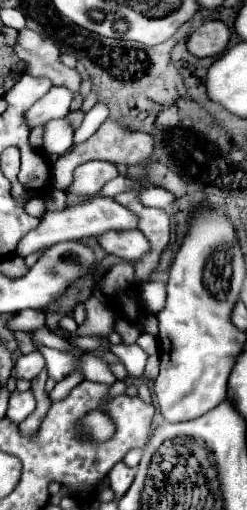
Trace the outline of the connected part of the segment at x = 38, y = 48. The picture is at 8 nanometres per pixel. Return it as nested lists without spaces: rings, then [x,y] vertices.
[[[22,29],[18,43],[16,43],[16,53],[26,63],[26,71],[30,75],[44,75],[54,85],[68,87],[74,93],[74,101],[72,101],[70,109],[80,111],[82,101],[84,101],[82,95],[78,93],[82,79],[76,69],[64,67],[60,63],[60,51],[56,51],[54,43],[42,39],[40,33],[36,33],[32,29]]]

